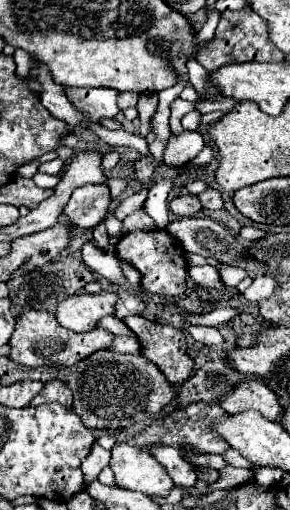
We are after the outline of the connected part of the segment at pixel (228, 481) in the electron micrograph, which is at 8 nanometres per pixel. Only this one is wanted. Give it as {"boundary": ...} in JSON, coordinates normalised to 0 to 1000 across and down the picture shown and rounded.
{"boundary":[[[783,914],[755,925],[755,937],[745,947],[724,951],[731,963],[745,959],[786,959],[786,955],[821,955],[855,947],[855,943],[876,943],[876,931],[862,920],[814,920],[803,914]]]}

